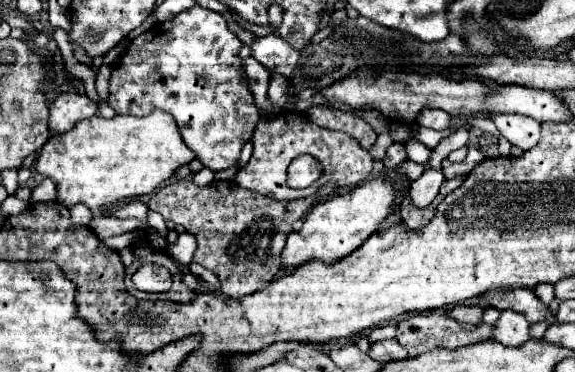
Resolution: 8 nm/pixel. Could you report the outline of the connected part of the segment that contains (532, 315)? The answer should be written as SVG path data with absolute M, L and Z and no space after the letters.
M523 287L523 289L497 289L497 291L485 293L483 297L497 309L513 309L517 313L523 313L529 323L539 323L539 321L547 321L549 325L559 323L557 317L549 311L549 307L543 305L537 299L537 295L527 287Z

